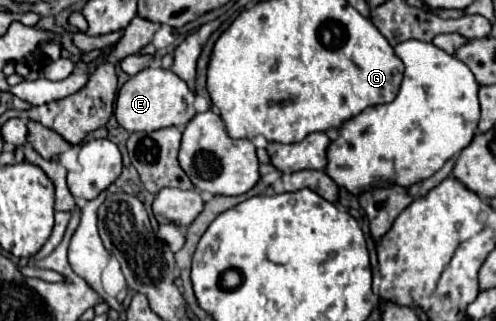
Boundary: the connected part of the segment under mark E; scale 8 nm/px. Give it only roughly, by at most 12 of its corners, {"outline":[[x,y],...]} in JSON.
{"outline":[[157,64],[131,76],[115,100],[127,132],[183,128],[193,92]]}

